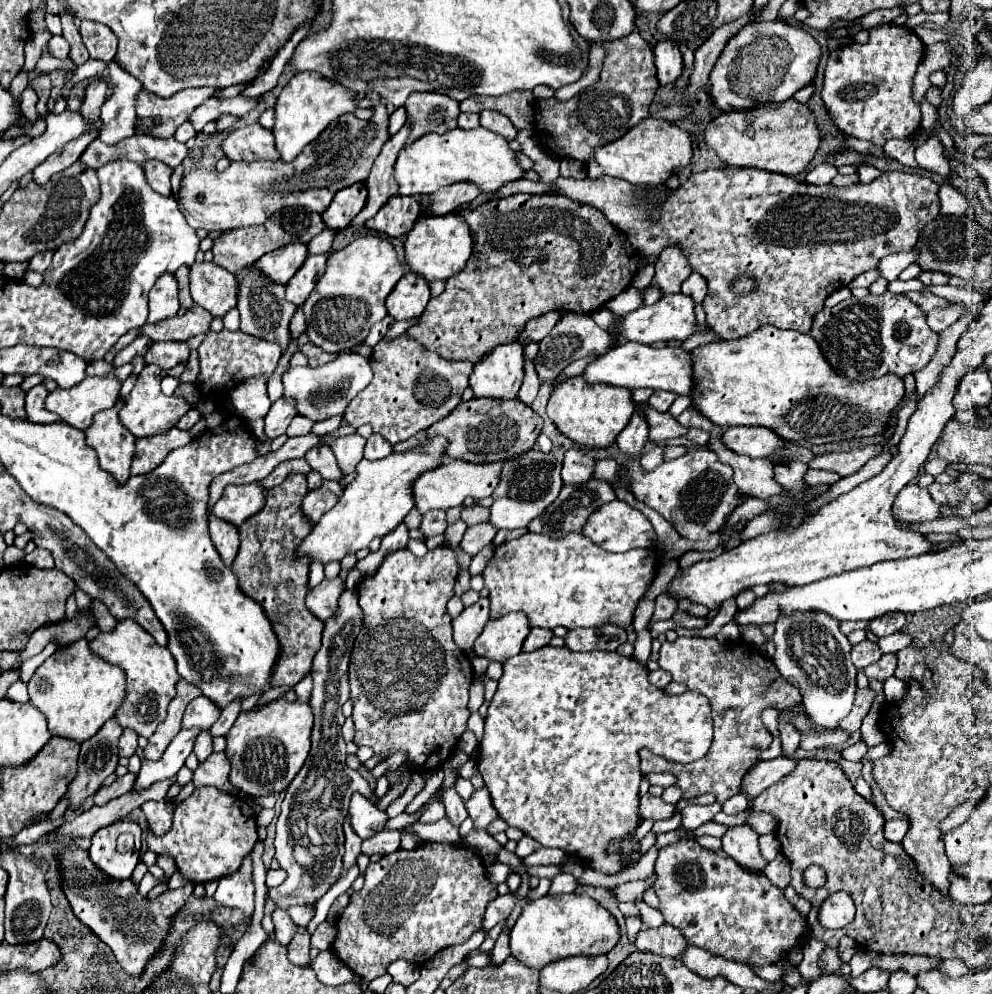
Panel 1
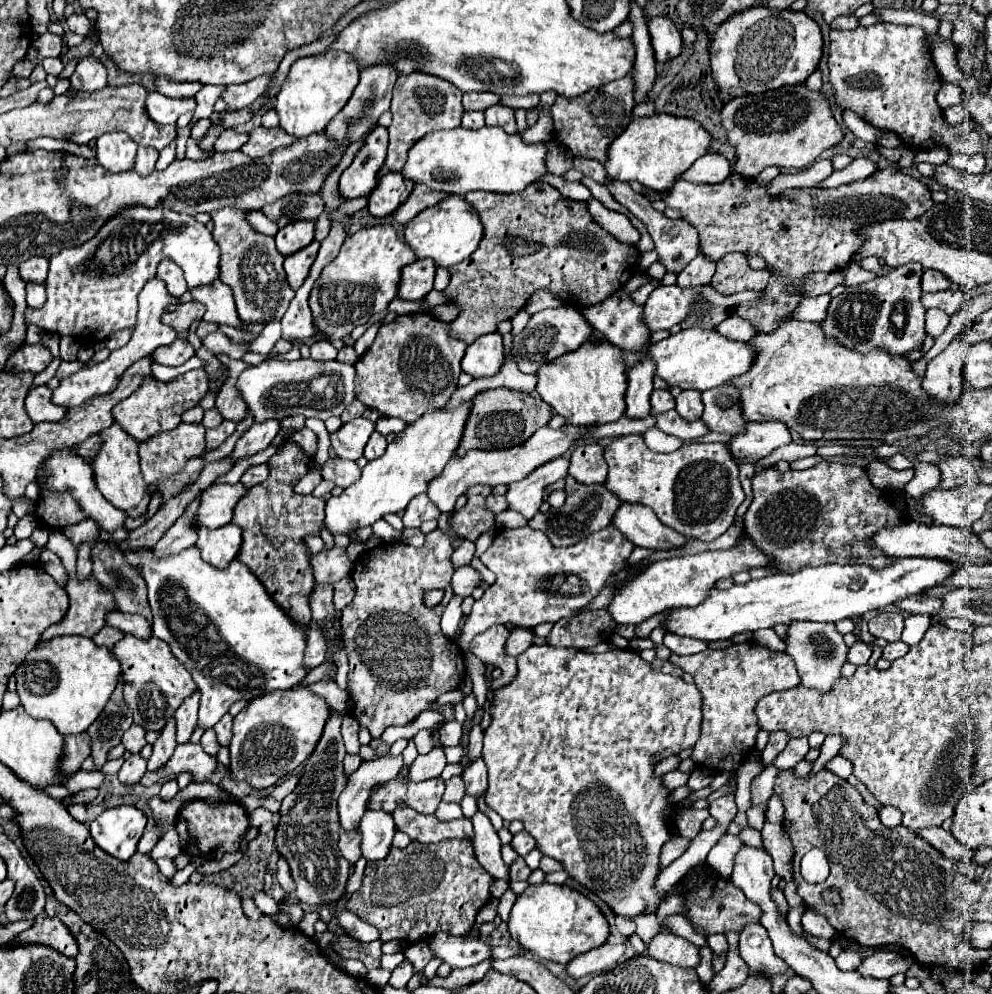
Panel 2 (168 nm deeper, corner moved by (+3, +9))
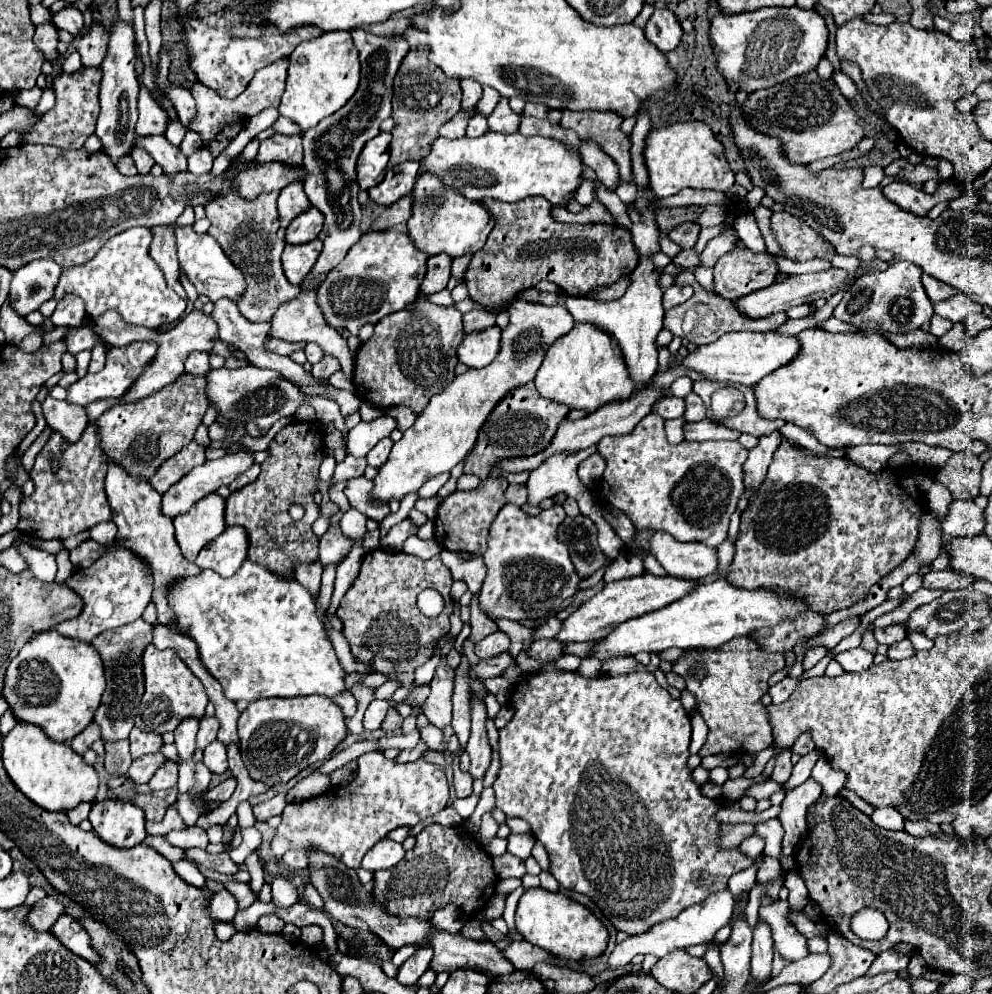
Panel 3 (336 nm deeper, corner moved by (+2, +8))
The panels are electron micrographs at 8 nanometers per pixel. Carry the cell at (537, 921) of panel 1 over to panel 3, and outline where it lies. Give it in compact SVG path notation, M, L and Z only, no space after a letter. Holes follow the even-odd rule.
M542 887L526 889L518 901L516 909L516 929L532 945L538 945L556 957L584 961L594 959L606 951L608 931L584 905L564 897L562 893L552 893Z

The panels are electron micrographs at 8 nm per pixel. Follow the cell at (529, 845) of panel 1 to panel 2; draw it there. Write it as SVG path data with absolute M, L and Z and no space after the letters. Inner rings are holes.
M521 830L519 834L515 834L515 836L513 836L511 846L519 852L519 856L527 856L527 852L535 848L535 840L533 840L533 836L531 836L529 832Z

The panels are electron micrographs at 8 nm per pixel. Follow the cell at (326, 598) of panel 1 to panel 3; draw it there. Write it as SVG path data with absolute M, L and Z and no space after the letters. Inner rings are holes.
M340 523L328 527L328 531L320 537L320 561L322 565L340 563L352 549L352 539L342 535Z

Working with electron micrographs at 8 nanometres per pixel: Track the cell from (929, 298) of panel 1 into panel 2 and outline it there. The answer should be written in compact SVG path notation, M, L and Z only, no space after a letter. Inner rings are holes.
M959 288L955 290L941 290L941 292L923 292L923 306L925 308L941 308L945 310L947 314L953 314L963 302L969 300L967 294L963 294Z

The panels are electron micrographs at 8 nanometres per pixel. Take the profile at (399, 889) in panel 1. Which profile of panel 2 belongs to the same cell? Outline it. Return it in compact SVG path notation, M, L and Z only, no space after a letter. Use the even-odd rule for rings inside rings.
M441 840L441 842L437 842L437 844L421 844L421 842L411 842L407 848L391 848L389 850L389 854L387 854L387 858L385 860L377 860L377 862L367 862L367 866L365 866L365 872L363 872L363 884L361 884L361 888L347 900L347 910L349 912L353 912L353 914L357 914L361 920L365 920L365 922L369 922L369 924L373 924L377 930L379 930L379 938L381 938L381 942L389 942L389 940L399 940L399 942L403 942L403 944L415 944L415 942L423 942L423 940L427 940L429 936L435 936L435 934L439 934L441 930L443 932L447 932L447 934L453 934L453 936L465 936L467 932L469 932L469 928L471 928L471 924L475 922L475 914L477 914L477 910L491 898L491 892L489 892L489 888L491 888L491 884L493 884L495 880L493 880L493 876L491 874L487 874L485 870L483 870L483 866L477 862L477 858L475 858L475 852L473 852L473 842L471 840Z

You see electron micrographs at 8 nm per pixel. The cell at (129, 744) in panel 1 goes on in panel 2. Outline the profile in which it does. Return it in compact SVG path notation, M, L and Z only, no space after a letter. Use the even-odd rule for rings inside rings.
M133 724L121 738L123 746L131 752L131 754L137 754L143 746L145 746L145 730L139 728L137 724Z

